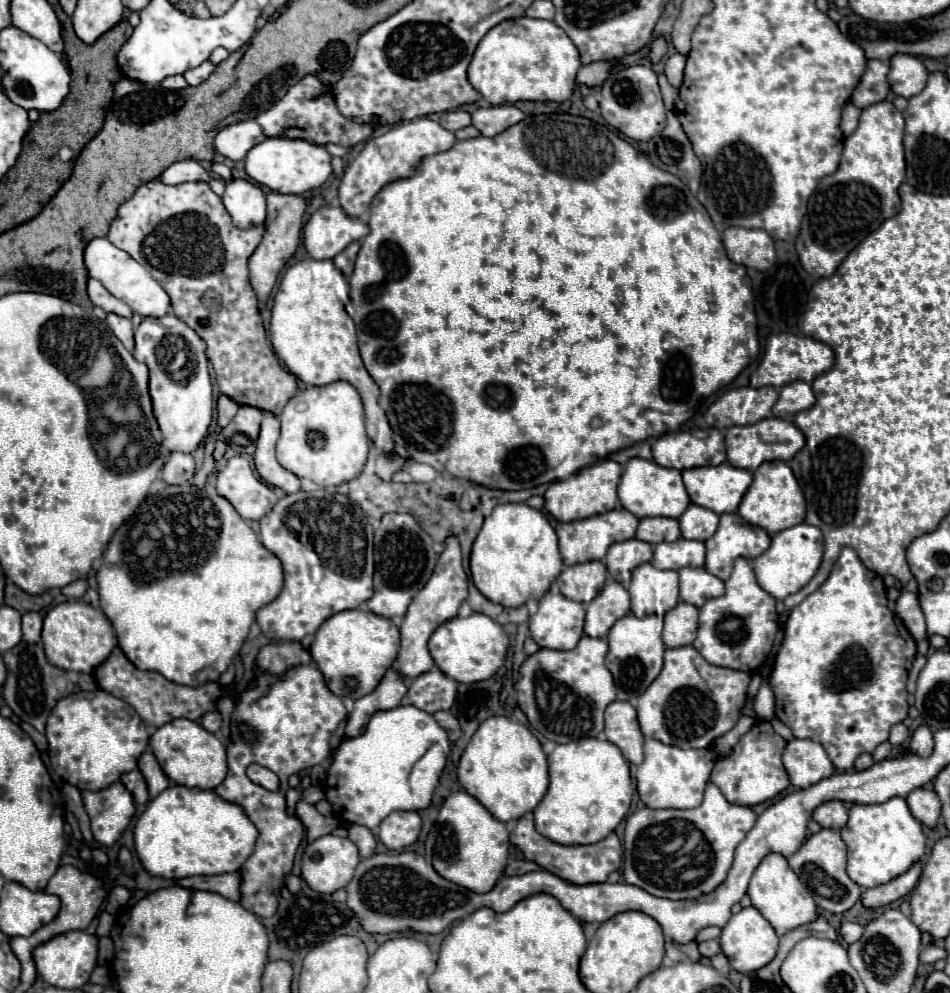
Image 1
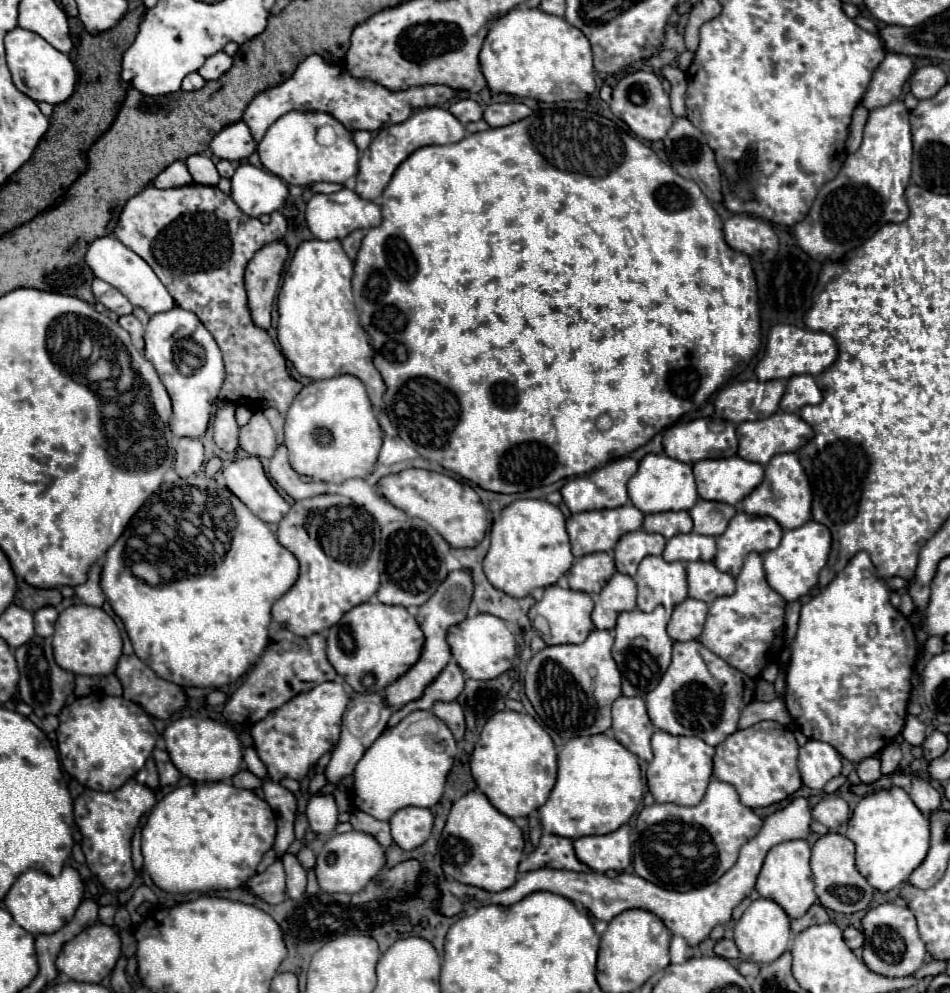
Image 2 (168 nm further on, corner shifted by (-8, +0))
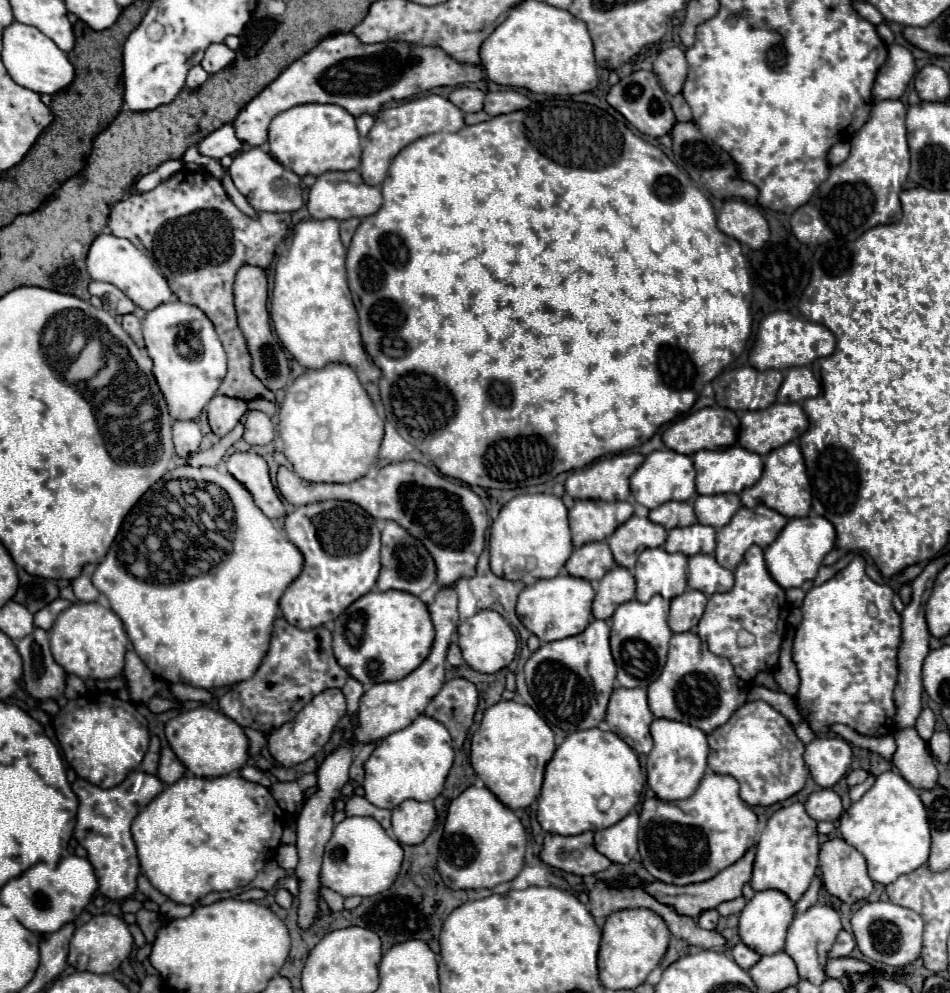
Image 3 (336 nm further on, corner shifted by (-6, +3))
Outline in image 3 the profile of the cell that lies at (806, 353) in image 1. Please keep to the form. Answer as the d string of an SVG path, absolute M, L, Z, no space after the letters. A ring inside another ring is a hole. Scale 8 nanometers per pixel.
M772 312L768 314L760 326L754 346L750 348L750 364L764 372L770 368L788 370L792 366L810 366L820 356L830 356L836 350L836 338L828 328L814 322L802 322L794 318L790 312Z

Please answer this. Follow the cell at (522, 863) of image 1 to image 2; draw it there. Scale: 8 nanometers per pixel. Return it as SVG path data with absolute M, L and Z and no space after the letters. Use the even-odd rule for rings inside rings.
M544 833L538 849L532 851L518 865L520 873L532 871L532 869L542 869L542 867L570 869L570 871L588 871L586 865L582 865L582 863L578 863L578 859L574 859L572 841L570 839L562 839L558 835L550 835L550 833Z

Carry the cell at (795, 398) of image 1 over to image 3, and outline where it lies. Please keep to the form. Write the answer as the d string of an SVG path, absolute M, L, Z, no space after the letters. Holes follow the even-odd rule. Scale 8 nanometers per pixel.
M800 366L800 368L788 368L784 374L784 382L778 390L778 400L780 402L804 402L806 398L818 396L820 384L810 372L810 368Z

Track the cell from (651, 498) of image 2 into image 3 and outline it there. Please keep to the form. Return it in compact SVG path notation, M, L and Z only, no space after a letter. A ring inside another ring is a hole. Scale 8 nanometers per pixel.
M656 450L650 456L646 456L644 464L630 476L630 490L642 506L652 510L670 500L690 500L696 492L694 478L696 478L696 470L690 456L672 450Z

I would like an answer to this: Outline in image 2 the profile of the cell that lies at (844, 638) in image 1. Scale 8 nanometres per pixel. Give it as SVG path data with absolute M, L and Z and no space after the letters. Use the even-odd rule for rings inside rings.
M858 551L848 565L832 579L832 583L818 593L810 603L802 605L800 611L800 621L798 621L798 631L796 637L790 645L792 655L790 655L790 663L788 663L788 671L786 671L786 691L784 691L784 703L786 709L790 713L790 717L794 719L794 723L800 727L800 731L808 737L808 739L818 739L824 743L830 743L842 757L846 757L850 763L860 763L866 757L872 757L874 753L882 751L886 745L890 745L896 735L900 735L906 717L908 717L908 699L910 699L910 691L912 691L912 673L914 673L914 665L918 661L918 641L916 641L916 631L914 625L908 621L908 617L902 615L902 633L900 633L900 611L896 611L890 603L890 589L886 587L884 579L876 573L870 557L866 551Z

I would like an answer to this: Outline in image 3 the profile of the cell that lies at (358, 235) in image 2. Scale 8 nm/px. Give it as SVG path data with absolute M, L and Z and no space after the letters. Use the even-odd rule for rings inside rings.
M348 218L348 220L342 220L342 222L340 222L340 236L342 236L342 242L344 242L346 246L350 244L350 240L352 240L352 236L354 236L358 224L360 224L360 218Z

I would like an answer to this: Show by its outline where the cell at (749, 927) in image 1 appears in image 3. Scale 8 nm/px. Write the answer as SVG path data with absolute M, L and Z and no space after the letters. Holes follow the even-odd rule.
M780 890L756 892L756 896L740 912L738 934L740 934L742 942L748 948L756 950L758 954L762 954L762 956L776 954L776 952L780 952L784 948L786 930L788 930L792 918L794 918L794 902L784 892L780 892Z

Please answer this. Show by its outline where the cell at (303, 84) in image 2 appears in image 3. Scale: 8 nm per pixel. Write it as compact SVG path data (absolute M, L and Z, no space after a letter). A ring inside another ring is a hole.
M352 32L324 38L314 50L292 62L272 84L252 98L232 122L236 136L250 146L262 146L268 140L268 126L280 112L300 104L338 104L352 116L372 114L392 100L406 100L436 86L462 86L484 80L482 66L464 64L448 56L440 46L418 46L390 40L364 44Z

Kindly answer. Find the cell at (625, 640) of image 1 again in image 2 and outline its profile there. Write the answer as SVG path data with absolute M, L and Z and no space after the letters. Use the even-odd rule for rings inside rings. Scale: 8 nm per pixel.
M656 607L652 613L634 609L618 615L612 657L622 673L622 693L626 697L646 697L666 673L672 655L672 639L666 633L666 625L668 615L662 607Z

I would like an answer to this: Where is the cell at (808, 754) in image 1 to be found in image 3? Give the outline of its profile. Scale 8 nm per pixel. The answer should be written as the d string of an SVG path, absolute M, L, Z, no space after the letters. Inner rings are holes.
M816 738L804 754L814 782L822 788L834 786L848 772L852 758L852 746L844 738Z

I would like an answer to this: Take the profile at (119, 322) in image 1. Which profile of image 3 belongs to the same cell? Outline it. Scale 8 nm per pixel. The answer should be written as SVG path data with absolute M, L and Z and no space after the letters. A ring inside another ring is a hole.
M128 314L122 318L122 328L130 334L130 338L140 346L144 348L144 340L142 340L142 330L140 330L140 320L134 316L134 314Z

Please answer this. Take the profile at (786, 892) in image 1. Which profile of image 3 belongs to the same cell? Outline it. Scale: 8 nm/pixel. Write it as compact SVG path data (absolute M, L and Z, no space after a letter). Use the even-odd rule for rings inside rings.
M794 802L790 806L784 806L776 810L766 828L762 830L758 842L756 842L756 856L754 856L754 868L750 886L752 890L780 890L784 892L792 902L798 902L800 896L808 890L810 880L816 874L818 868L818 832L816 822L806 814L804 804Z

